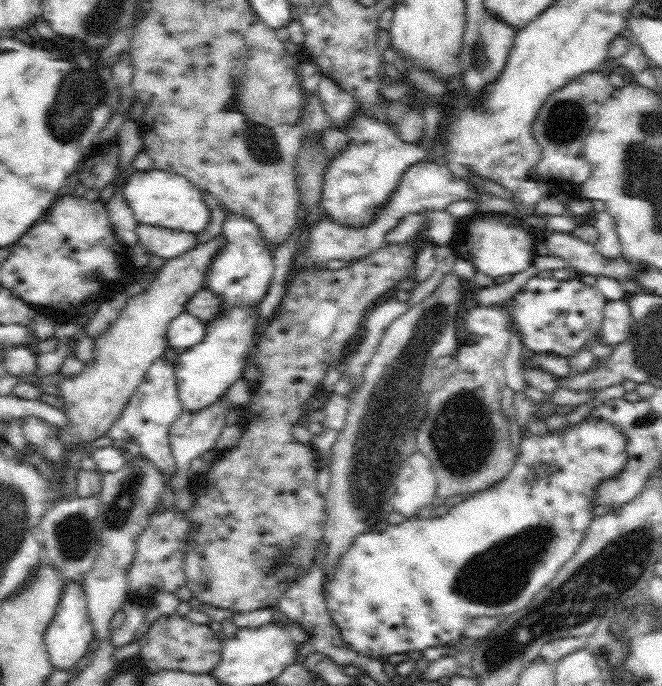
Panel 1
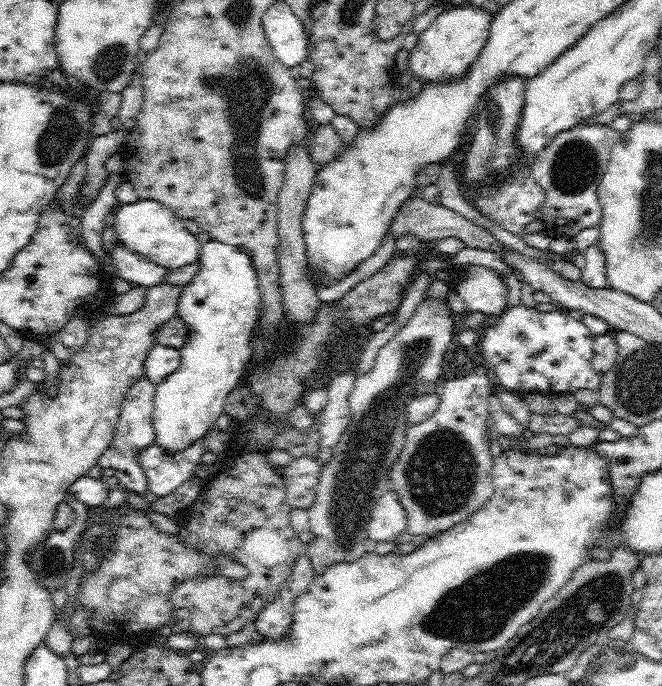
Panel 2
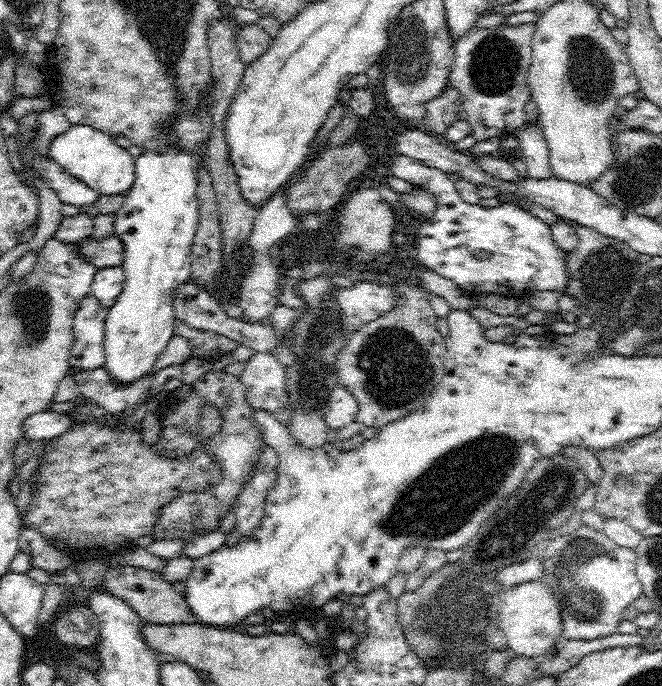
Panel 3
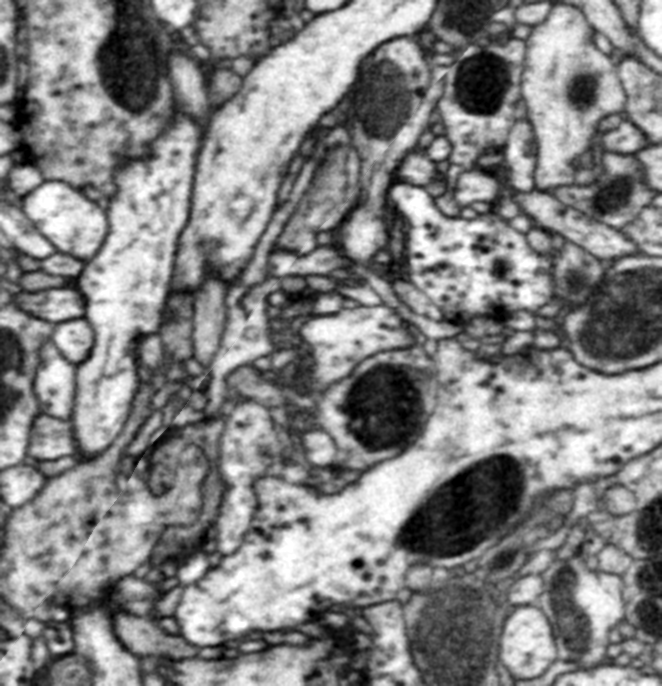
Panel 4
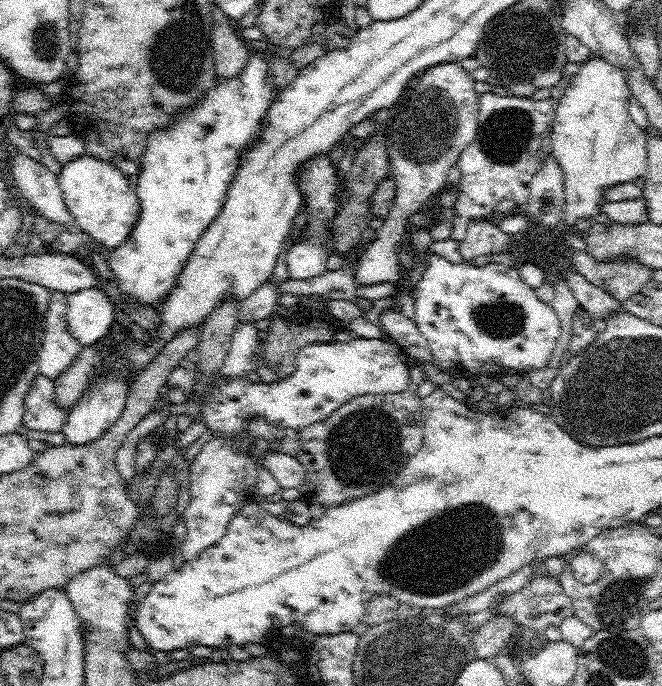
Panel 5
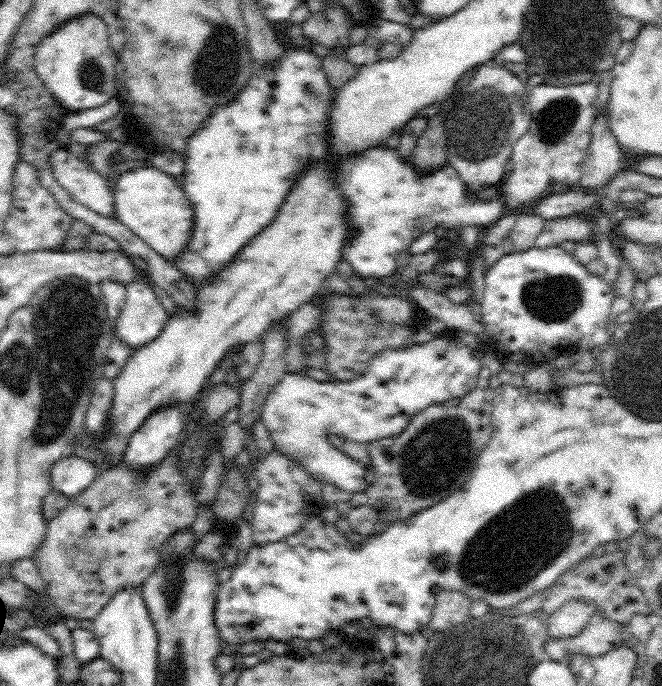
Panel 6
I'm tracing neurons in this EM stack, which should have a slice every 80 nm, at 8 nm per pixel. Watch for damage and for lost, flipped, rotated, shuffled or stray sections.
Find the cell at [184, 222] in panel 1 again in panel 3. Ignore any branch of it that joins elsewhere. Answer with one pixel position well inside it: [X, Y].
[87, 154]

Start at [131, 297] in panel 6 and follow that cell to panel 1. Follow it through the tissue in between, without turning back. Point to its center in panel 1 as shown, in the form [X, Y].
[185, 330]

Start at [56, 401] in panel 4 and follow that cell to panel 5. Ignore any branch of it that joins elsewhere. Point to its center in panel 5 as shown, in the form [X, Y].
[60, 349]

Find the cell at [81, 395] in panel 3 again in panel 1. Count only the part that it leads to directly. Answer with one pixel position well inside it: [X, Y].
[193, 433]

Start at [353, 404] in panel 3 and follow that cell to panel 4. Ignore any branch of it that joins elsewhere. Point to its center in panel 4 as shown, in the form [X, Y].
[319, 448]

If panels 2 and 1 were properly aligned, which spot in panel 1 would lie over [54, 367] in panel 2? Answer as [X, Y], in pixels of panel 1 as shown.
[71, 339]

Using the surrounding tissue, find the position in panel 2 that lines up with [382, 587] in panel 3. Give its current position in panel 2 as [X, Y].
[423, 676]

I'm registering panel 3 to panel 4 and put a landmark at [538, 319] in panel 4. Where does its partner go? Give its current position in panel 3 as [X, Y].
[560, 304]

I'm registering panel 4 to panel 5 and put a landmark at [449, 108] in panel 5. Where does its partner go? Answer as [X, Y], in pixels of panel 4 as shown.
[402, 85]

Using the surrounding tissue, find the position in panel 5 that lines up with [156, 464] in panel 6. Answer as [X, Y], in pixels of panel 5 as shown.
[89, 456]

